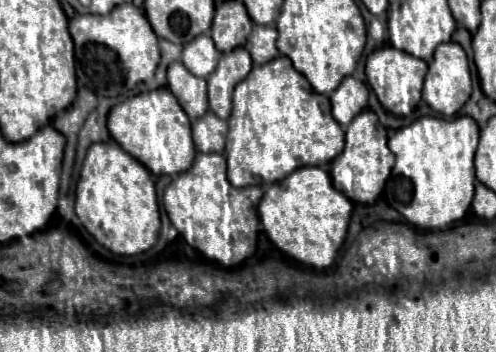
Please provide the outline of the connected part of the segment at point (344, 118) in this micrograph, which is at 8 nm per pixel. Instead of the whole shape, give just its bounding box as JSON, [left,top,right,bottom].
[330,77,369,127]

